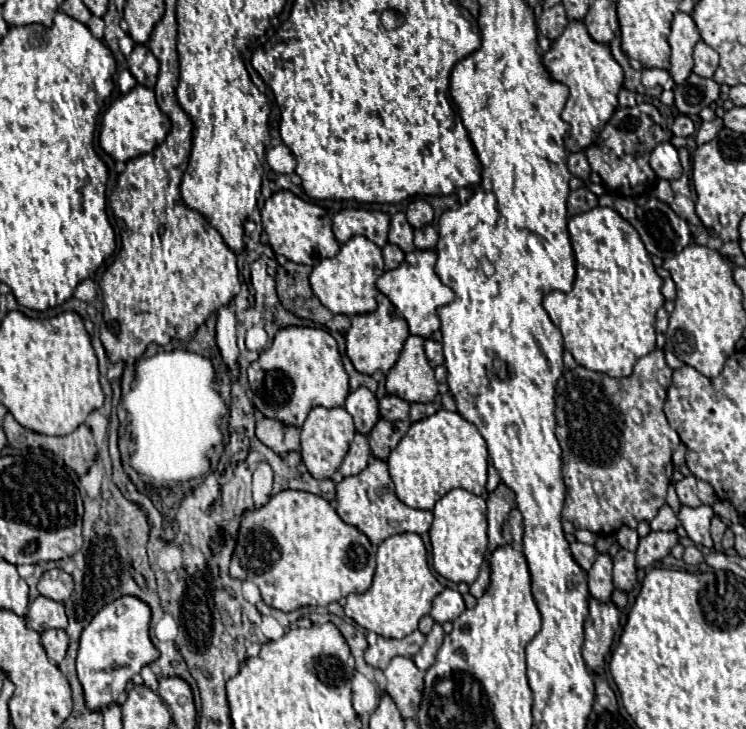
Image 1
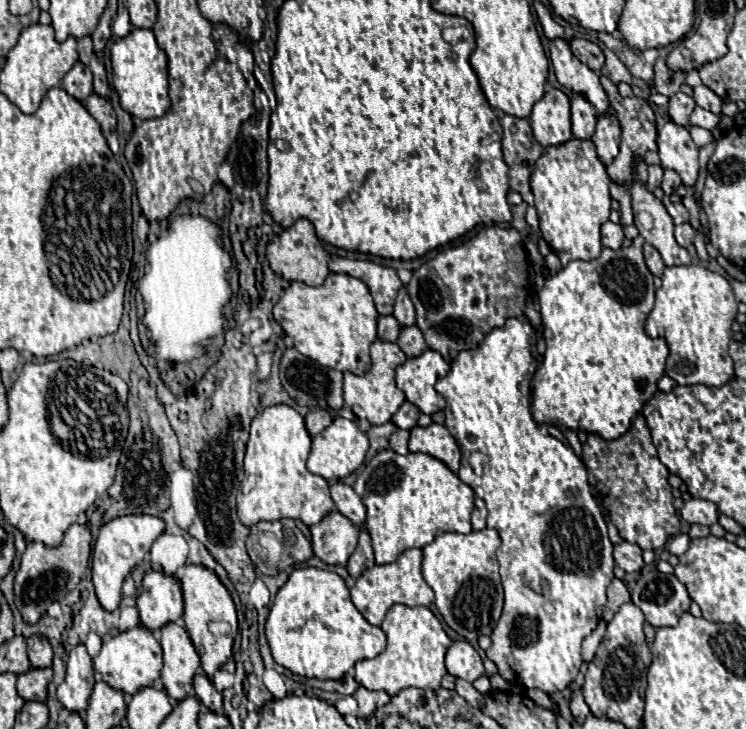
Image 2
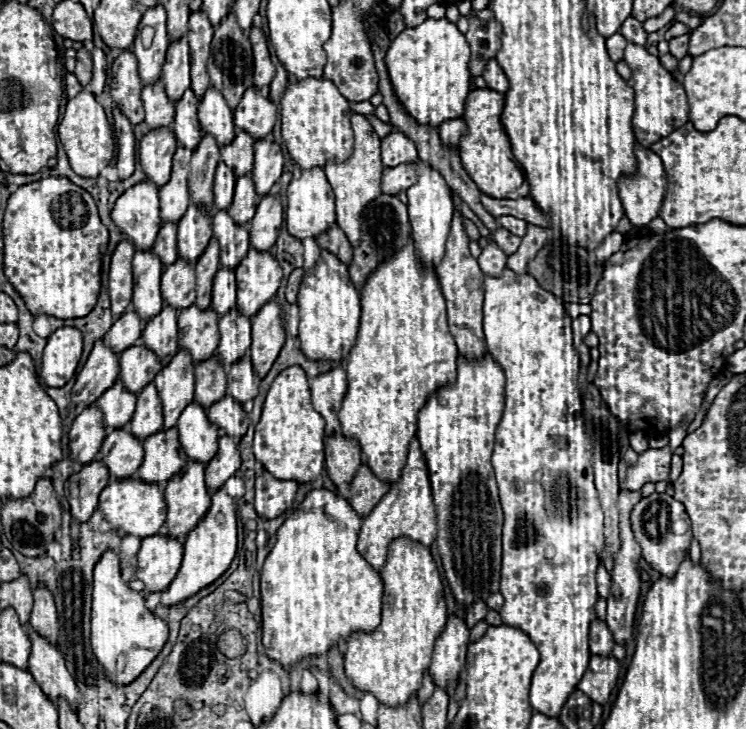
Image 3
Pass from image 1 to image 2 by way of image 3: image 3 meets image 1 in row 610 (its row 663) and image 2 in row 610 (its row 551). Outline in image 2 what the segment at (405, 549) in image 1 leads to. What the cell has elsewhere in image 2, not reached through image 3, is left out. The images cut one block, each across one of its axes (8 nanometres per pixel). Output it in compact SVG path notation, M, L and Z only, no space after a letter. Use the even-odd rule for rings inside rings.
M394 604L380 628L388 638L386 650L372 660L356 662L356 682L370 690L384 690L390 696L396 696L406 688L438 690L442 678L446 676L444 656L452 646L452 640L444 632L440 620L424 606L410 608L404 604Z

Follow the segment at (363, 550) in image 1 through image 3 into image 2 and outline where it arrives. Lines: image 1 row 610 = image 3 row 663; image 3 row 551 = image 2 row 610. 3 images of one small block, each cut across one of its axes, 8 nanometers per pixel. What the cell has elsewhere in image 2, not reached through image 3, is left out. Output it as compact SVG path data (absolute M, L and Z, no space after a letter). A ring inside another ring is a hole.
M296 568L278 590L266 620L266 640L274 660L302 678L340 680L358 660L384 652L386 636L354 608L344 580L332 570Z

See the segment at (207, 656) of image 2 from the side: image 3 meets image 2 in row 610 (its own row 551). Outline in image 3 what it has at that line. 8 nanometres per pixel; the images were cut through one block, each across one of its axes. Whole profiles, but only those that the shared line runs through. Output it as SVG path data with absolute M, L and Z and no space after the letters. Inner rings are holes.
M220 488L212 496L212 506L206 512L204 520L188 534L188 538L184 542L182 566L180 566L176 578L172 580L172 584L168 586L168 590L162 592L160 604L176 606L176 604L186 602L186 598L192 598L202 588L206 588L208 584L218 580L228 570L234 556L236 556L236 504L224 492L224 488Z

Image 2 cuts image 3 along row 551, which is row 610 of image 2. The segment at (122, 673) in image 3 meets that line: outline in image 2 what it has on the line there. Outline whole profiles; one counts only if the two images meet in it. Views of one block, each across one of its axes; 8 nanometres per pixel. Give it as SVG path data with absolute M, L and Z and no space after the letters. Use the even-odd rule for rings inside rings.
M134 514L134 516L118 516L106 522L100 528L100 534L92 552L92 582L96 588L96 596L100 604L112 612L120 606L122 600L122 582L126 574L136 566L136 562L144 560L150 552L152 542L164 532L164 520L150 514Z

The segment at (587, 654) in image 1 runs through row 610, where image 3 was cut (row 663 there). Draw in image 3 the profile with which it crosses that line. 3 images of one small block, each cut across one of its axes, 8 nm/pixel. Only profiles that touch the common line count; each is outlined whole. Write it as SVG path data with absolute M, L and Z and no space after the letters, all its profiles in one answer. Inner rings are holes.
M592 656L590 666L578 684L578 690L582 690L594 702L604 704L612 688L616 686L618 672L620 672L620 662L614 656L606 656L606 658Z

